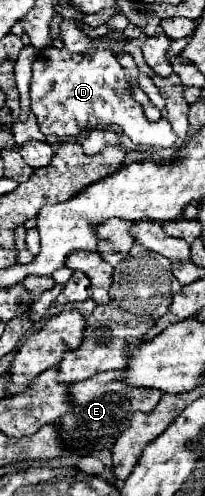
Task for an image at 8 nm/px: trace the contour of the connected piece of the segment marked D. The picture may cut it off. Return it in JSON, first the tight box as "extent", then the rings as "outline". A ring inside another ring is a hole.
{"extent":[30,48,178,148],"outline":[[[66,48],[40,50],[32,64],[30,110],[36,114],[40,130],[46,136],[56,134],[64,138],[78,136],[86,128],[118,126],[134,144],[142,146],[170,148],[178,138],[164,118],[158,122],[146,120],[142,106],[132,100],[124,68],[110,52],[96,50],[88,52],[88,56],[80,56],[70,54]]]}

